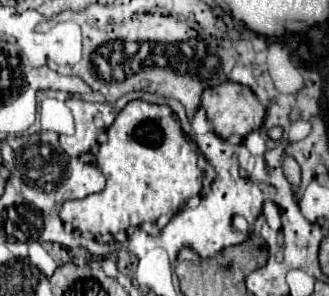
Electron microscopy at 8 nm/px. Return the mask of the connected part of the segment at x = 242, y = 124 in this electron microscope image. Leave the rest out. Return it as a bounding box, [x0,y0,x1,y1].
[201,81,265,139]

